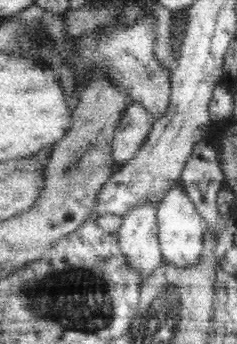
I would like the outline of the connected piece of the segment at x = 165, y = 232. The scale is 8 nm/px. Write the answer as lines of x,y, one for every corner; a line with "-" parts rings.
179,184
171,187
157,204
158,240
162,260
169,265
177,266
178,269
185,266
197,265
204,248
202,239
205,224
193,200

